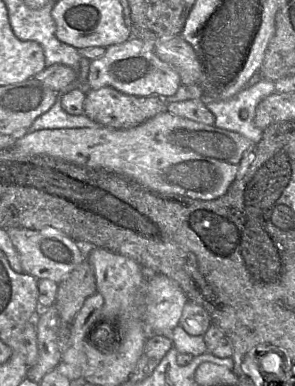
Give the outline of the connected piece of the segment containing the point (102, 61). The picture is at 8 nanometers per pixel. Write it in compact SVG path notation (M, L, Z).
M134 35L126 42L107 47L103 56L92 60L87 77L89 89L97 90L109 86L134 96L156 95L165 98L174 95L181 85L179 74L161 60L140 37Z

